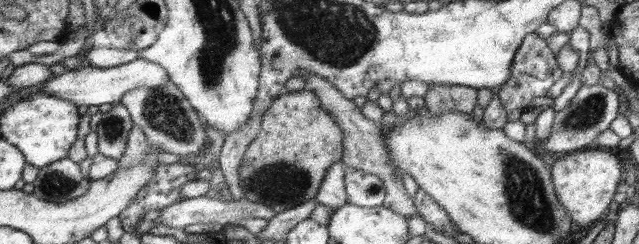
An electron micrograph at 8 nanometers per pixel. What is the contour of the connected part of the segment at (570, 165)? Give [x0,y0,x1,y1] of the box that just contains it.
[550,147,622,226]

